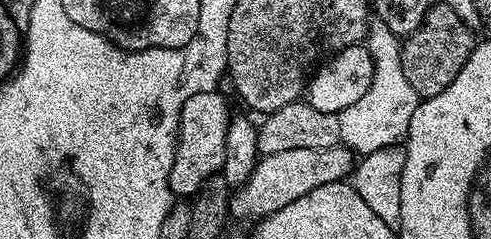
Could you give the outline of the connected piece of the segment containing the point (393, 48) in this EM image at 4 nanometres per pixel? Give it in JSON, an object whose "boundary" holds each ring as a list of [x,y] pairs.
{"boundary":[[[376,21],[369,26],[366,46],[374,61],[374,81],[360,100],[354,101],[354,105],[342,109],[339,114],[340,143],[361,156],[395,143],[403,144],[408,138],[410,117],[414,117],[418,102],[414,89],[410,89],[410,81],[406,81],[406,73],[402,73],[401,36],[394,34],[385,23]]]}

